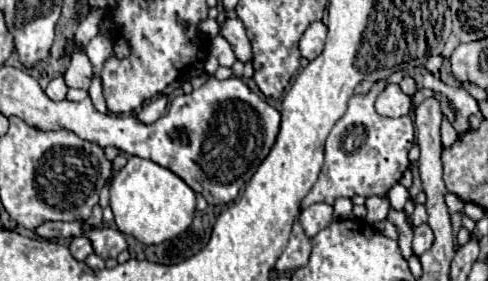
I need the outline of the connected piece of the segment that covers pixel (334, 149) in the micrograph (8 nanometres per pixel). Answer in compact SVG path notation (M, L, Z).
M377 82L367 94L355 94L349 100L345 116L333 126L325 142L325 164L321 168L319 180L311 192L301 202L301 210L315 202L333 204L337 198L359 196L385 196L395 182L401 180L403 172L409 168L409 148L415 142L415 126L409 116L401 118L383 118L375 112L373 102L383 90L383 84Z

